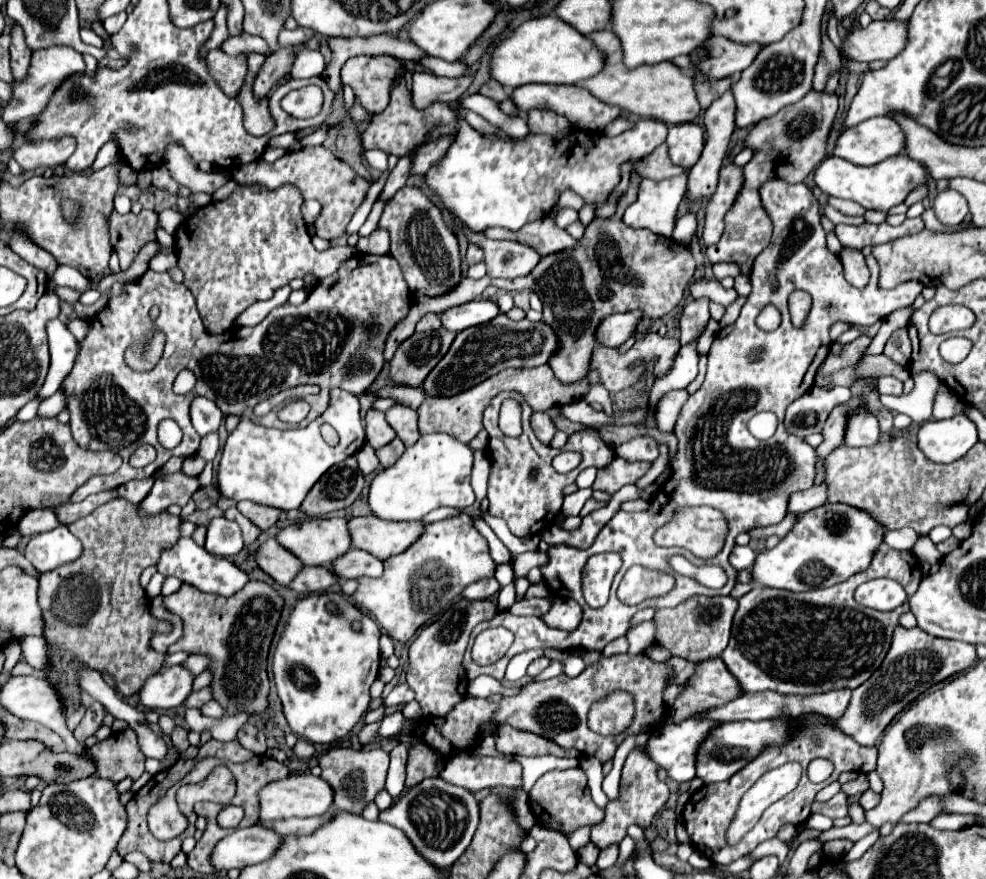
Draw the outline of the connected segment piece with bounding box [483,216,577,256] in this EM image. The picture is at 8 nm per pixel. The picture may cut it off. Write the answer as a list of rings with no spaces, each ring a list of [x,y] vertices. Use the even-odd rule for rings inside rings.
[[[545,216],[535,220],[533,224],[525,224],[521,230],[505,230],[505,228],[485,228],[483,232],[493,240],[519,240],[531,248],[535,248],[541,256],[573,248],[577,240],[573,240],[563,228],[557,228],[553,216]]]

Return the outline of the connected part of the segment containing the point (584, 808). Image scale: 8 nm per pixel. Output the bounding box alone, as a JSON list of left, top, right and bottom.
[529,766,603,836]

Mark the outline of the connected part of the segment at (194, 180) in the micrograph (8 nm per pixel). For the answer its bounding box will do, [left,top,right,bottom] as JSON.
[165,146,227,196]

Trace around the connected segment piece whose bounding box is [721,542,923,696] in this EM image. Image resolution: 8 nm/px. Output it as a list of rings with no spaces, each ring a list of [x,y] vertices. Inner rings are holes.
[[[883,542],[877,548],[873,562],[869,564],[865,572],[857,572],[849,580],[839,582],[837,586],[809,590],[809,592],[789,592],[789,590],[773,590],[773,588],[755,586],[749,594],[739,598],[739,608],[735,612],[733,628],[731,628],[731,640],[729,640],[729,646],[721,654],[721,660],[739,682],[739,688],[743,688],[741,692],[773,690],[781,694],[811,696],[811,694],[821,694],[835,688],[853,690],[861,686],[865,680],[869,680],[869,676],[881,666],[891,646],[891,634],[893,634],[893,628],[899,624],[899,616],[909,610],[907,604],[903,604],[901,608],[893,612],[875,612],[875,610],[859,606],[853,598],[853,592],[857,590],[859,584],[871,578],[897,580],[905,588],[905,592],[911,596],[913,592],[917,592],[923,574],[921,574],[921,564],[919,560],[915,560],[913,552],[893,550]]]

